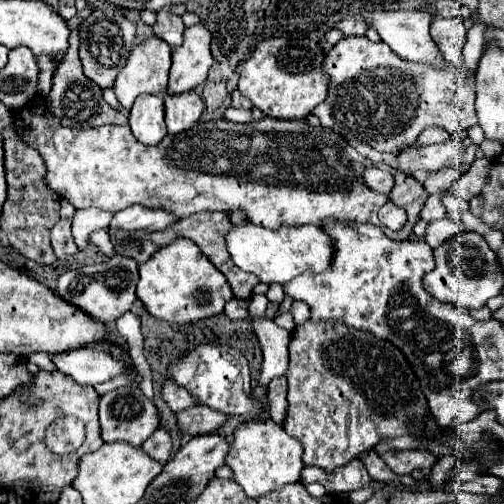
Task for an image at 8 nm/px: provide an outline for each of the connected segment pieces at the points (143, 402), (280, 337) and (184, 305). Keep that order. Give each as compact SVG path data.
M119 387L115 391L101 395L99 423L101 423L101 437L105 443L125 441L135 447L141 447L141 443L159 427L159 419L155 415L155 405L143 395L143 391L139 387Z
M253 295L251 305L249 305L253 327L263 351L263 367L261 367L259 379L265 379L265 387L269 385L273 377L283 377L287 373L287 367L289 367L287 347L289 347L289 337L291 337L289 331L277 327L275 321L265 317L267 303L269 301L265 295Z
M175 239L157 251L149 261L139 265L139 275L137 297L153 317L169 323L189 323L219 315L223 305L233 297L225 275L221 275L221 271L217 271L209 259L205 259L201 249L189 239Z

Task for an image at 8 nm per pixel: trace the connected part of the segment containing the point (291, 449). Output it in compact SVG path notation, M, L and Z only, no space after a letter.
M267 417L245 421L233 429L233 441L225 457L225 465L233 471L233 481L241 485L245 495L261 497L287 483L299 481L303 469L301 455L303 455L301 443L295 437L287 435L279 423Z

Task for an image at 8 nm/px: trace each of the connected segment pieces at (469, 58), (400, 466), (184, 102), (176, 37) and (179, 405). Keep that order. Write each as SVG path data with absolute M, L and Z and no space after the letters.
M475 25L467 31L467 43L465 43L465 59L463 59L463 67L465 71L471 75L475 73L475 67L479 65L479 59L483 55L483 29L487 29L485 25Z
M387 451L381 455L381 459L387 463L391 471L397 475L407 475L415 469L431 469L435 465L435 457L429 451Z
M187 91L181 95L163 93L163 101L165 101L165 123L169 133L181 133L191 129L205 109L201 97L195 91Z
M165 7L165 9L161 9L161 11L157 13L157 21L155 21L155 25L153 25L153 31L155 31L155 35L157 35L159 39L167 41L171 47L177 47L177 45L181 45L181 41L183 41L185 25L183 25L183 21L181 21L179 15L171 13L171 9Z
M165 381L163 387L161 387L161 399L171 407L171 411L181 411L181 409L195 405L193 397L183 387L173 385L169 381Z

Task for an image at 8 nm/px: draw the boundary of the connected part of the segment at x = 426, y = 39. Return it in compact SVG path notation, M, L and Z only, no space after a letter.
M371 11L371 13L365 13L365 17L373 25L373 29L377 29L377 33L383 37L383 41L401 59L425 63L425 65L429 65L433 69L445 69L443 53L429 35L431 15L427 15L425 11Z

